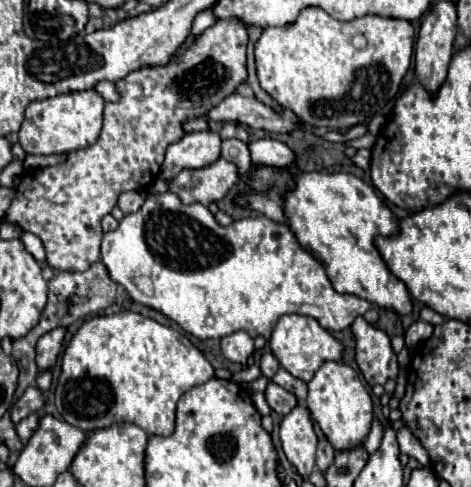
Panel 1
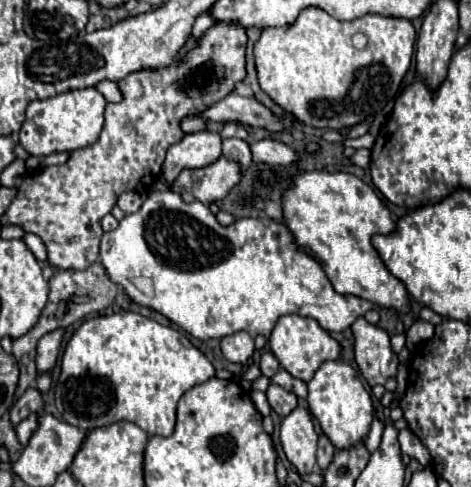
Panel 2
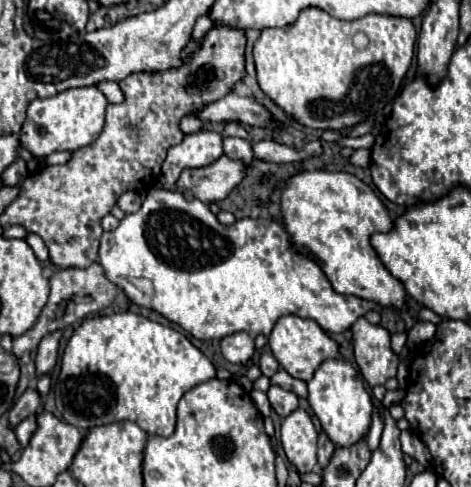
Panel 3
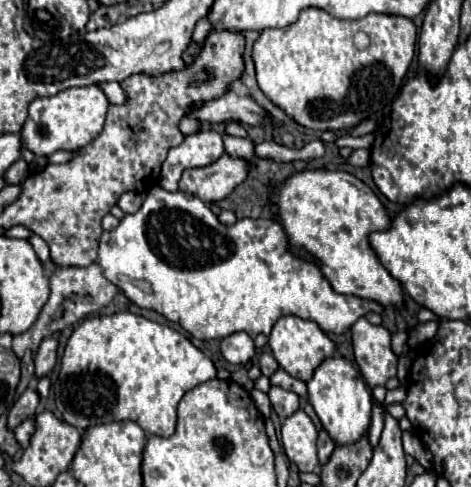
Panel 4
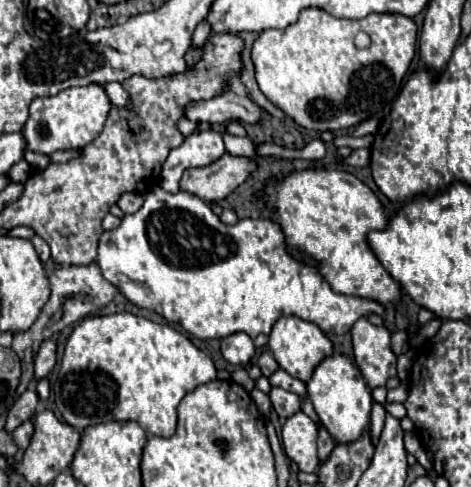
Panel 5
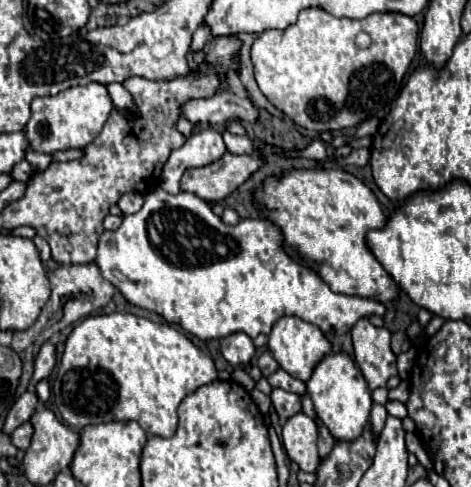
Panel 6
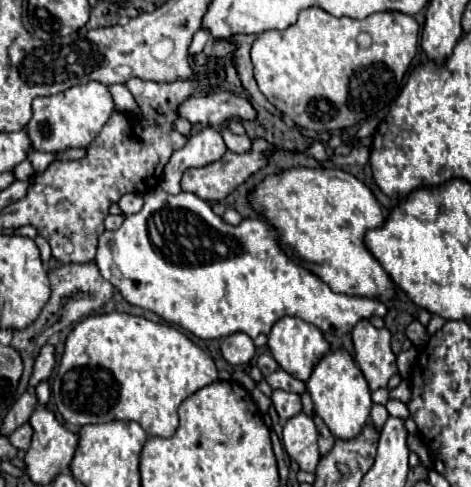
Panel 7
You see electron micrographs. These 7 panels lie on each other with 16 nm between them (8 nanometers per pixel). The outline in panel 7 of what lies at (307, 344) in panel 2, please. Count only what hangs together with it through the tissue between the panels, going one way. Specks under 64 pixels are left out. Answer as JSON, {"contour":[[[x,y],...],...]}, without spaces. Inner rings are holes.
{"contour":[[[284,316],[272,326],[272,330],[268,334],[268,348],[274,356],[274,360],[278,362],[278,366],[302,382],[306,382],[310,378],[314,364],[330,350],[322,332],[314,324],[306,324],[304,320],[292,318],[292,316]]]}

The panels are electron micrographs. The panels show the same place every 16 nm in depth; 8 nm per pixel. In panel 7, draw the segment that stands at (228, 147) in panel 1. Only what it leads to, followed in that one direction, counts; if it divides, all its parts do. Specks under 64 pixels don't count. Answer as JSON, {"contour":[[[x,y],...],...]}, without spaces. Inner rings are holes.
{"contour":[[[228,128],[222,130],[222,138],[224,138],[228,150],[232,150],[232,152],[248,152],[250,144],[252,144],[252,140],[248,136],[238,136],[238,134],[230,132]]]}

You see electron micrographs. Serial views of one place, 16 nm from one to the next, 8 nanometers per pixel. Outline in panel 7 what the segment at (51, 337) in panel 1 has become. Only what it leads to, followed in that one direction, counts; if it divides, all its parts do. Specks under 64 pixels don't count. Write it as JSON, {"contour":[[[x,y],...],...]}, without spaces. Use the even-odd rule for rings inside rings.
{"contour":[[[46,344],[46,346],[40,350],[40,354],[38,354],[36,362],[34,362],[34,372],[32,372],[32,376],[30,376],[28,386],[30,386],[30,388],[36,388],[40,382],[48,380],[54,364],[56,364],[56,360],[54,360],[54,348],[52,348],[50,344]]]}

